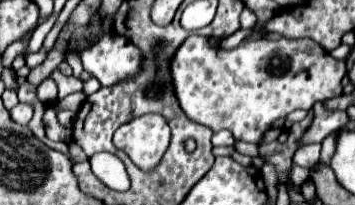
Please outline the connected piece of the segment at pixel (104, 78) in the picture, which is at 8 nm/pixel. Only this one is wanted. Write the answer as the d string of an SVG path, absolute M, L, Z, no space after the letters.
M105 35L105 39L81 53L83 69L95 77L101 87L111 87L113 83L121 81L123 77L135 75L137 69L137 55L139 51L133 47L133 43L127 43L127 39L121 39L119 35Z

